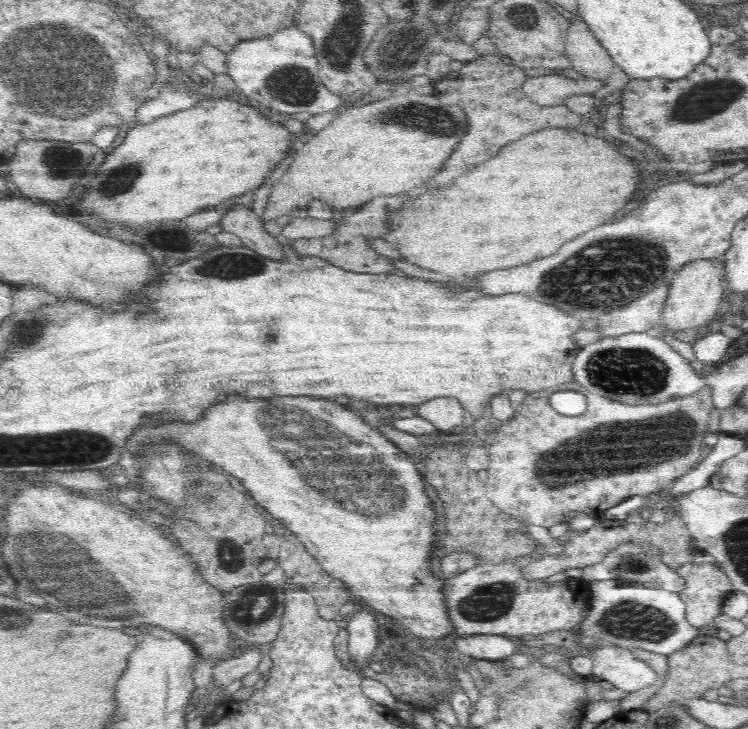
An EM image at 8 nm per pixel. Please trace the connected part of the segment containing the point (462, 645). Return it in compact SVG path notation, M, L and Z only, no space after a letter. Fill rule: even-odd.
M480 634L456 638L456 652L462 653L466 658L500 662L516 653L516 644L506 636Z

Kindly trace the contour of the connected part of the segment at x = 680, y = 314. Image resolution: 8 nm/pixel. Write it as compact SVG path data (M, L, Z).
M724 256L723 260L718 257L714 259L696 259L692 264L686 264L680 272L669 280L670 292L664 301L664 310L661 314L665 330L683 331L684 329L717 324L721 306L722 296L727 293L724 278Z

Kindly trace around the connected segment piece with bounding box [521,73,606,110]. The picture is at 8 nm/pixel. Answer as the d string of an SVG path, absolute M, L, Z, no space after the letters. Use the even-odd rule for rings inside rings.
M556 74L527 77L521 89L532 102L544 109L555 109L564 105L569 96L593 94L606 84L605 80L583 78L574 80Z

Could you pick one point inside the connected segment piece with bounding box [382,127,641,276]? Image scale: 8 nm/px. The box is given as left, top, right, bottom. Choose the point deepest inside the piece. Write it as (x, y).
(476, 224)

